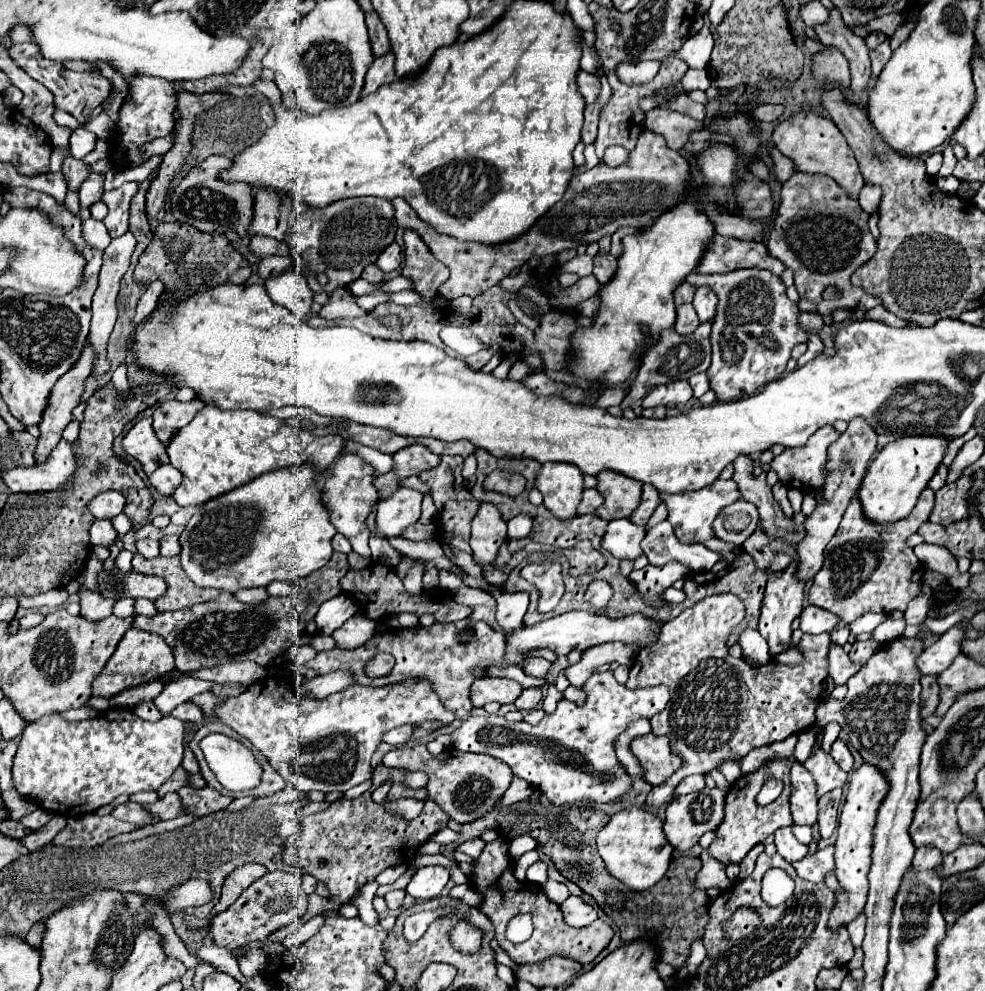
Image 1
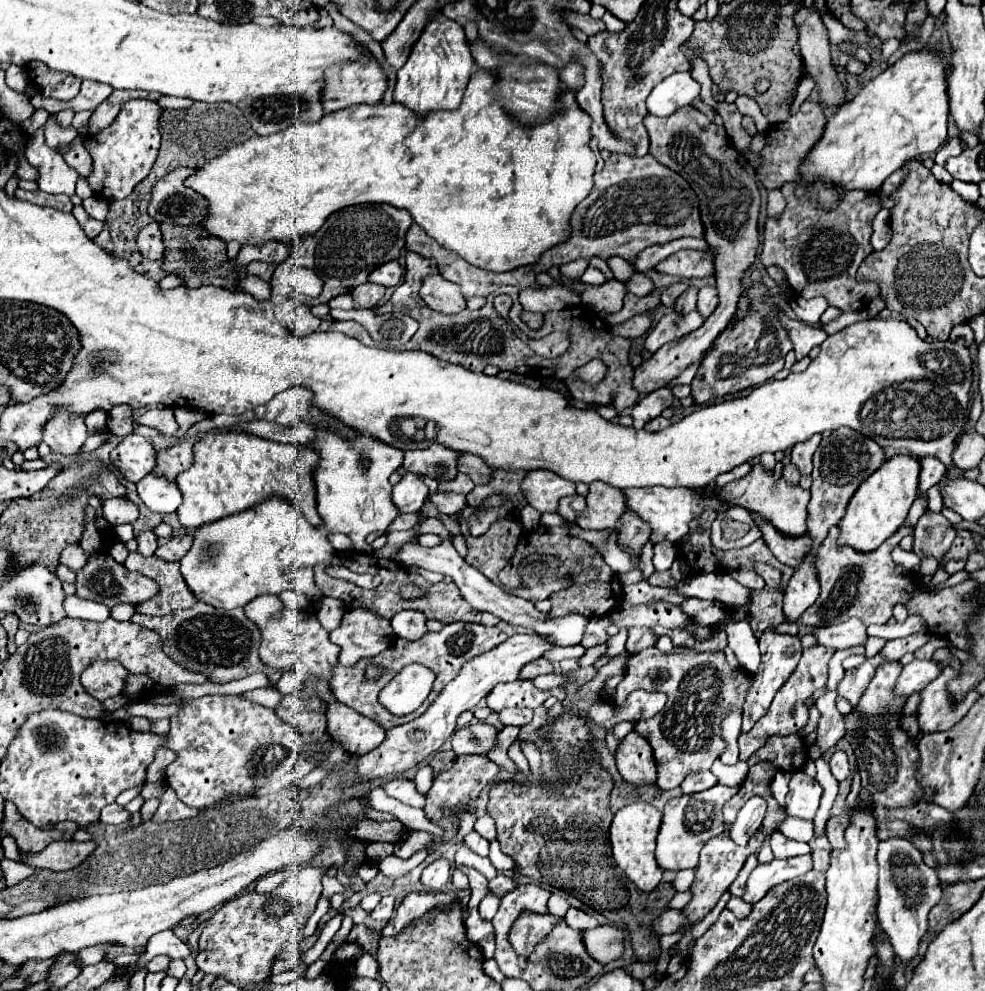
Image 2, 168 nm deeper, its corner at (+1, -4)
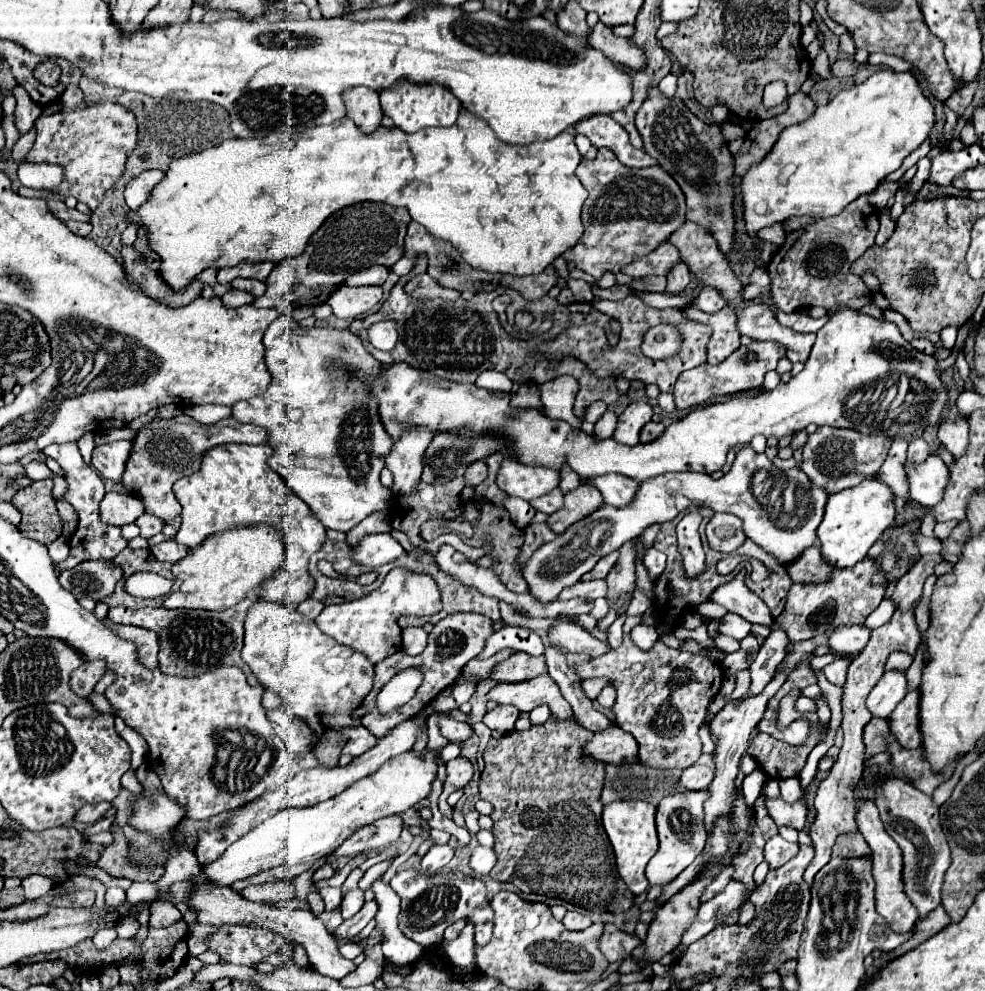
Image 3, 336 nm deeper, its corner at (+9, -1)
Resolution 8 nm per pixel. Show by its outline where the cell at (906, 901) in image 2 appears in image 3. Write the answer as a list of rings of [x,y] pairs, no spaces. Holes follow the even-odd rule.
[[[862,800],[858,810],[856,810],[856,824],[862,836],[866,838],[868,846],[872,848],[872,864],[874,864],[874,880],[876,880],[876,910],[886,918],[886,922],[896,930],[896,932],[908,932],[918,920],[918,912],[914,910],[914,904],[902,894],[902,852],[898,850],[898,844],[886,834],[880,818],[878,818],[878,808],[874,800]]]

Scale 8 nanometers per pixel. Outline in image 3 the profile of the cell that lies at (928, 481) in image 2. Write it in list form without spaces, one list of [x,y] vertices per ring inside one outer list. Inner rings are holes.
[[[912,438],[908,444],[908,462],[924,462],[930,456],[930,448],[924,438]]]

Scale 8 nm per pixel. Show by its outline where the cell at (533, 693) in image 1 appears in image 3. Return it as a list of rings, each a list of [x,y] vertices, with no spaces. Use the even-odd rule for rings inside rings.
[[[496,706],[494,710],[488,710],[484,716],[484,724],[490,730],[498,730],[502,734],[508,734],[514,730],[514,722],[520,716],[520,710],[514,710],[514,706]]]

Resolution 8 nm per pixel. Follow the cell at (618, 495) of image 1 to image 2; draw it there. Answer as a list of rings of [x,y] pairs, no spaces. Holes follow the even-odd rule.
[[[602,481],[590,483],[586,501],[586,511],[576,519],[582,529],[612,529],[626,511],[626,495]]]

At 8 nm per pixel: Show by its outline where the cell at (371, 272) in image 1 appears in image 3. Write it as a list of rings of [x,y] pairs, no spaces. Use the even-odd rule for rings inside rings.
[[[340,286],[328,298],[328,304],[332,306],[336,318],[358,318],[370,314],[380,304],[380,300],[382,300],[380,286],[362,286],[362,288]]]

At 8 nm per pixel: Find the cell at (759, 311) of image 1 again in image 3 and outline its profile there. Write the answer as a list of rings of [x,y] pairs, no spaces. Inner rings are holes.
[[[752,342],[750,346],[740,346],[726,362],[722,364],[702,364],[692,370],[686,370],[680,374],[676,386],[674,386],[674,400],[678,410],[688,410],[706,404],[714,396],[728,396],[728,394],[738,394],[746,390],[760,388],[764,382],[764,374],[770,370],[776,370],[776,364],[780,358],[786,356],[786,348],[778,342]]]

